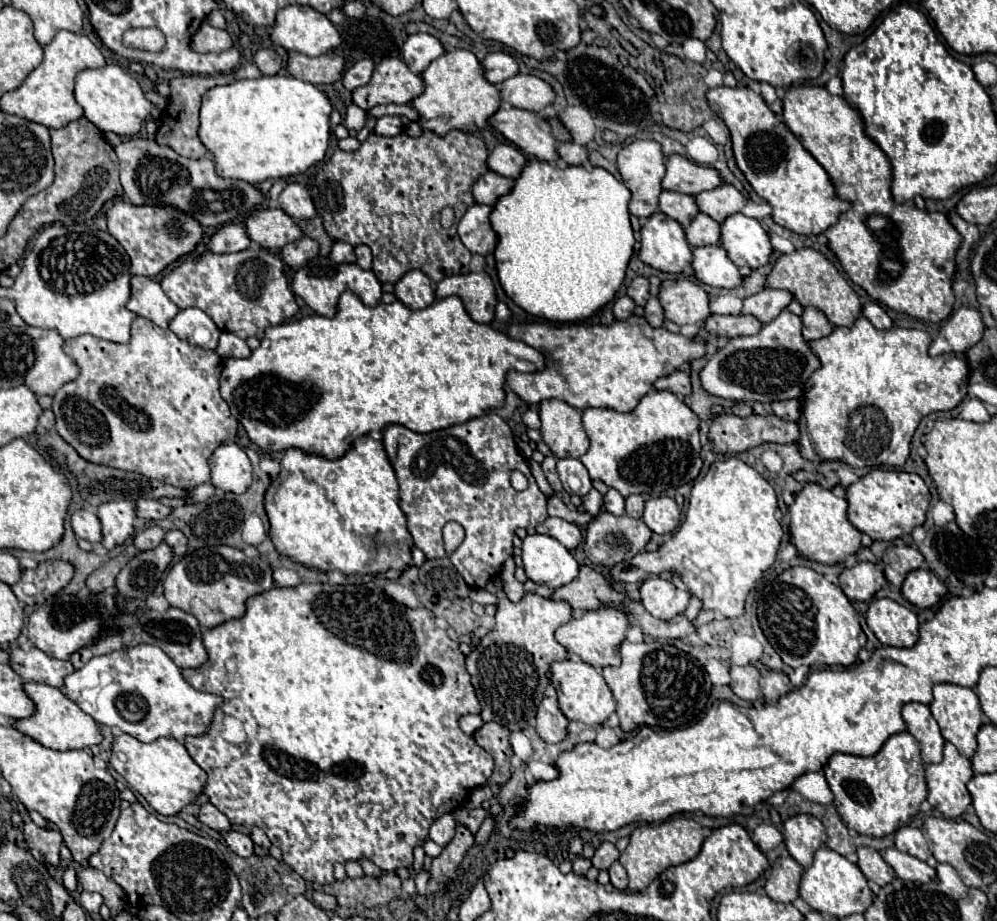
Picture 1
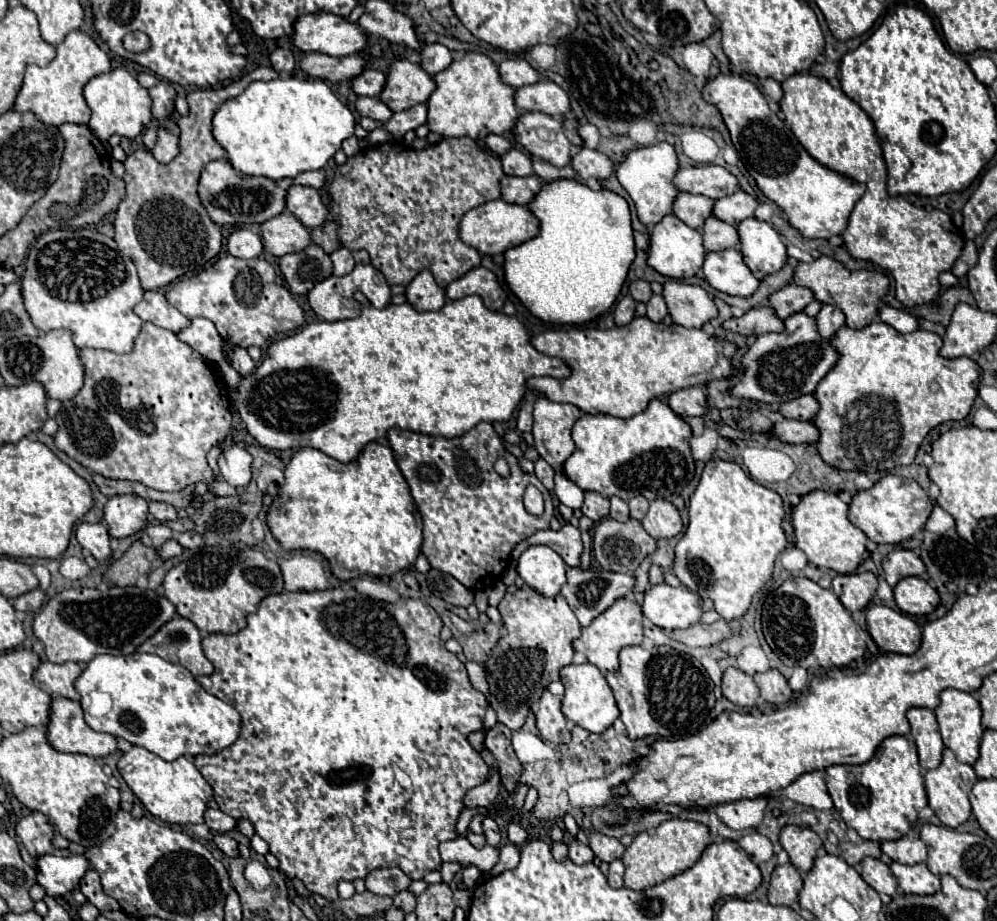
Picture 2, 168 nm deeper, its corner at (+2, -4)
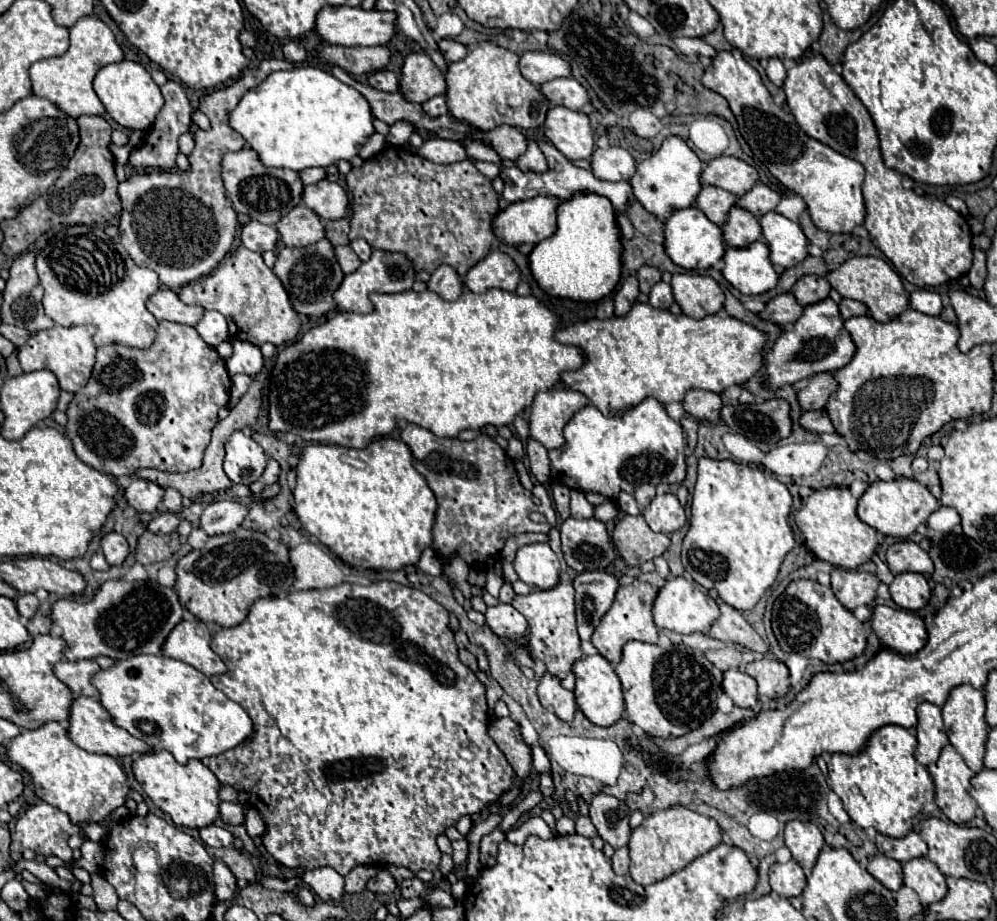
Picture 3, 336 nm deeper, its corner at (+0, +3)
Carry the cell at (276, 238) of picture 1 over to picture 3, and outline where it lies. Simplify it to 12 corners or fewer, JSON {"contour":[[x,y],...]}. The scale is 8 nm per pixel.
{"contour":[[303,203],[275,227],[287,247],[325,237],[321,219]]}

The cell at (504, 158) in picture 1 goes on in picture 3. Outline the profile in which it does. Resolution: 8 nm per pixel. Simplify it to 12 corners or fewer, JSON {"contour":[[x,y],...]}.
{"contour":[[535,141],[515,159],[521,171],[543,173],[547,161]]}

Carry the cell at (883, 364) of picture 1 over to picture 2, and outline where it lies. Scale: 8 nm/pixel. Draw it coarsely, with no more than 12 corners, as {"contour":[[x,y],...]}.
{"contour":[[843,326],[813,392],[819,456],[881,472],[965,420],[981,376],[943,338]]}

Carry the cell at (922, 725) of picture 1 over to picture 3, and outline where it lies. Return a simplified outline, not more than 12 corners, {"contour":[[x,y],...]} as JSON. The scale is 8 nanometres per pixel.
{"contour":[[917,707],[917,749],[921,765],[935,763],[949,743],[941,707]]}

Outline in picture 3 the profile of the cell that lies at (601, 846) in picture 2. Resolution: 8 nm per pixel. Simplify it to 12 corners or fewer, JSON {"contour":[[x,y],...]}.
{"contour":[[595,795],[589,817],[613,849],[629,843],[629,807]]}

